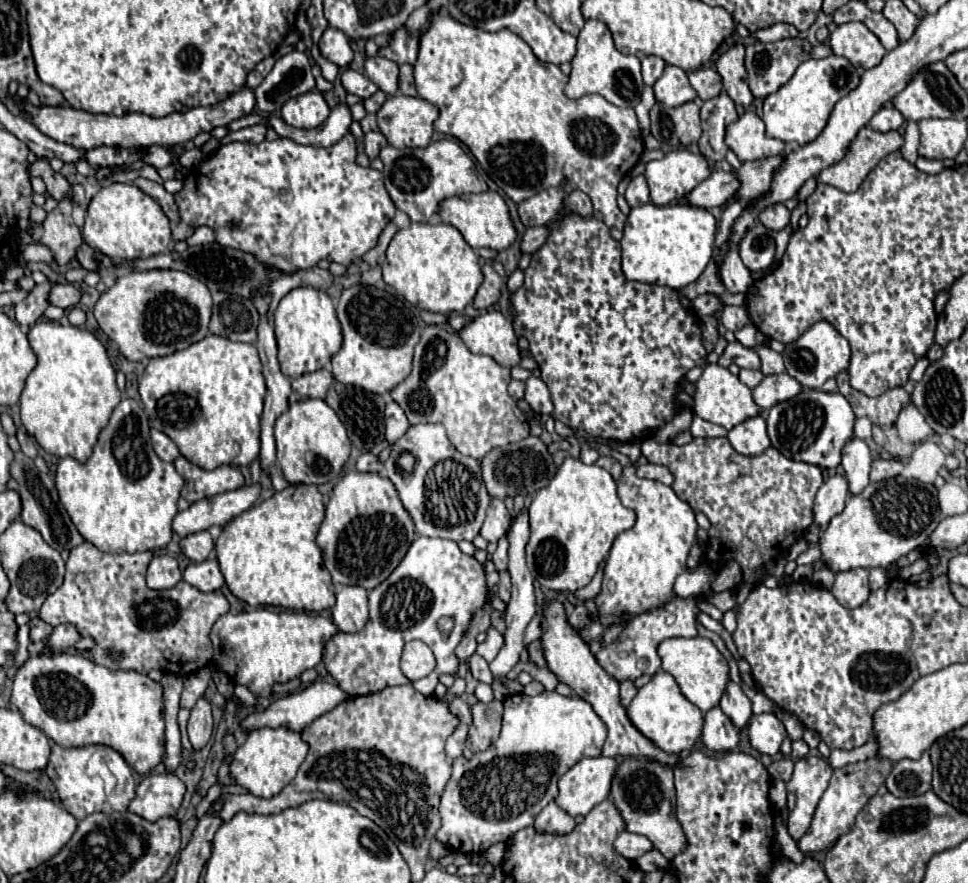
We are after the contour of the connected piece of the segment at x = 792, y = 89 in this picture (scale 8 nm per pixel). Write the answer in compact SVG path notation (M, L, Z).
M829 55L825 59L809 59L799 65L795 75L773 95L769 95L763 103L763 123L767 127L767 135L773 139L781 139L789 145L807 145L817 139L817 135L825 129L827 119L839 99L849 95L859 85L857 69L845 59L837 55Z

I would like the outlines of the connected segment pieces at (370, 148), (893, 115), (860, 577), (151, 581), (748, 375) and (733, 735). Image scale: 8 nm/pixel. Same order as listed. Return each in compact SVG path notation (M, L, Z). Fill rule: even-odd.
M369 131L365 135L365 153L369 155L369 159L375 159L385 145L387 145L387 139L381 131Z
M883 107L883 109L879 109L875 115L873 115L873 119L871 119L871 127L875 129L875 131L881 131L881 133L887 133L887 131L895 131L895 129L899 129L901 125L903 125L903 115L895 109L895 107Z
M851 569L851 571L837 573L831 593L847 609L861 607L871 593L869 571L867 569Z
M155 555L149 563L147 571L147 587L149 589L171 589L181 581L179 565L169 555Z
M741 369L741 373L739 373L739 379L747 385L747 387L755 387L755 385L759 385L759 381L763 379L763 373L761 371L753 371L753 369Z
M713 707L705 713L701 741L711 751L729 751L737 747L739 731L733 725L733 721L719 707Z

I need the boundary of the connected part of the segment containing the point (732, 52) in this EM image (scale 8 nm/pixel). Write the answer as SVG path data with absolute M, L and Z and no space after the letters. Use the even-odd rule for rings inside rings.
M737 43L717 57L715 67L717 67L717 73L723 77L723 87L729 93L729 97L743 107L749 107L753 101L753 95L747 87L743 57L745 57L745 47Z

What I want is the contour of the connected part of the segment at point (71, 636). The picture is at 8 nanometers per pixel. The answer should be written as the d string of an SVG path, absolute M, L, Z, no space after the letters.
M63 623L63 625L57 625L57 627L53 629L53 635L49 637L49 645L51 645L53 649L57 649L57 651L65 651L65 649L73 647L79 639L81 639L79 631L77 631L73 625Z

